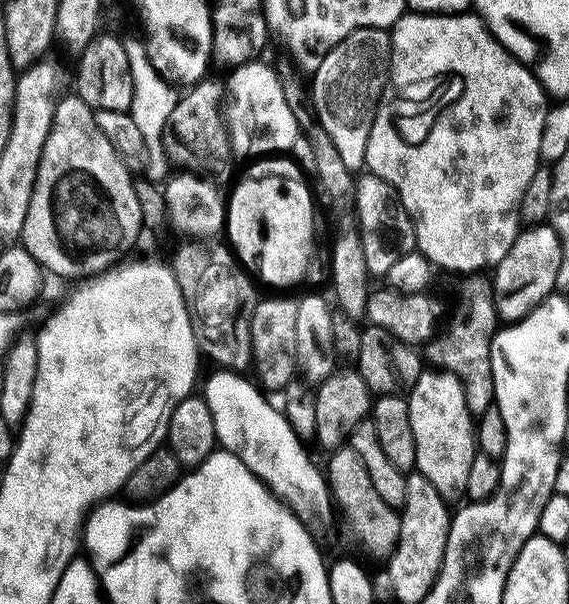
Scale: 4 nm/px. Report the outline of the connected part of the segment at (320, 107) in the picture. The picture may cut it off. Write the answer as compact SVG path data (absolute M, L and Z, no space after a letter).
M384 29L351 31L351 35L340 41L311 75L311 108L323 131L331 135L331 143L335 143L343 164L354 171L366 168L368 135L377 113L377 103L383 96L381 88L389 81L389 39L390 34Z

